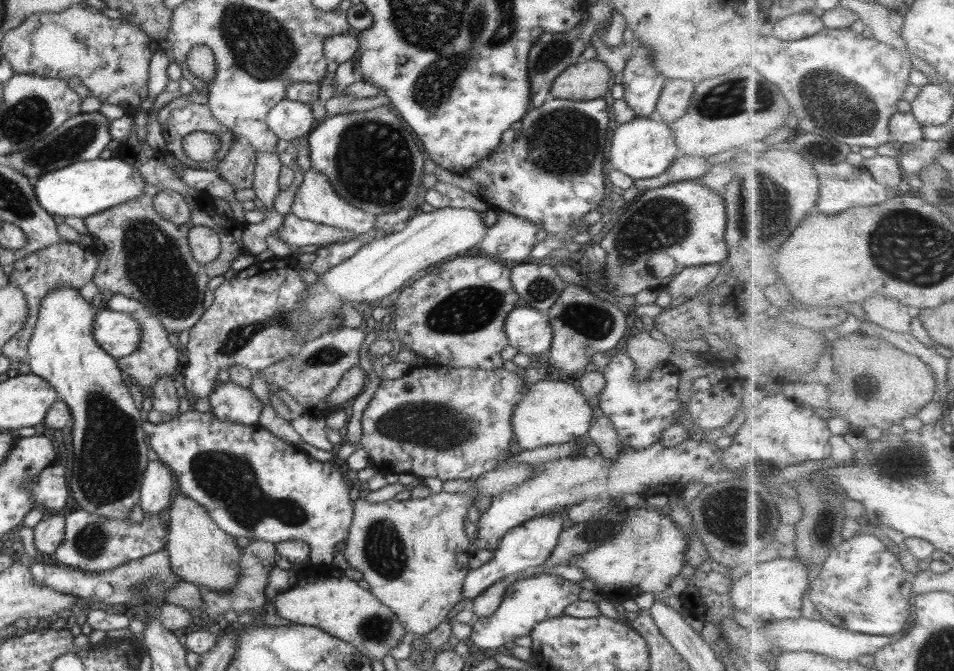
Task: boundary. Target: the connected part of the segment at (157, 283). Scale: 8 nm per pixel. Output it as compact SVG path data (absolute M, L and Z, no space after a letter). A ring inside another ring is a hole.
M133 124L127 140L120 142L116 156L134 166L140 177L144 177L146 188L139 197L108 208L98 215L84 217L83 220L95 240L93 250L102 254L93 276L94 284L113 294L139 300L152 316L160 318L160 324L166 331L179 332L184 337L204 314L206 284L214 276L222 276L230 270L235 258L248 254L242 243L247 222L233 216L220 216L211 195L184 184L180 175L165 163L164 154L150 147L146 141L140 142L136 137L136 125ZM162 190L179 192L188 201L191 217L185 225L162 218L154 208L154 195ZM193 226L207 226L218 233L221 254L212 262L198 264L194 260L187 239L188 231Z

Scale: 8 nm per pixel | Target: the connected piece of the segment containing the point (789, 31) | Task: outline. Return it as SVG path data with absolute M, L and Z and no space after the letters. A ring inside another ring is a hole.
M814 13L793 14L772 26L776 26L776 30L768 30L766 34L773 34L786 41L811 38L827 27L823 17L817 16Z

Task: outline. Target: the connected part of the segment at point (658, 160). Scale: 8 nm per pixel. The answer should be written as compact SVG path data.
M635 117L632 122L620 124L612 136L609 163L633 181L654 178L668 170L672 161L680 154L672 129L664 122Z

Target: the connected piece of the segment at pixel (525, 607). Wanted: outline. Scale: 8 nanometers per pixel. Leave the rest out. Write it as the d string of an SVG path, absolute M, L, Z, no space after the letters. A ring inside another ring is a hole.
M555 573L534 574L514 582L504 594L501 605L490 616L474 618L470 640L480 649L498 649L518 636L528 636L540 621L564 615L564 609L579 600L582 589Z

